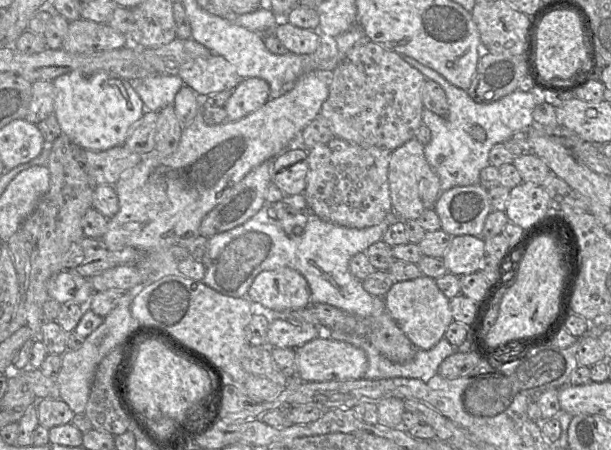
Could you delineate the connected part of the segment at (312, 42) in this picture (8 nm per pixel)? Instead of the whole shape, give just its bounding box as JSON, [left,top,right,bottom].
[273,19,320,55]

